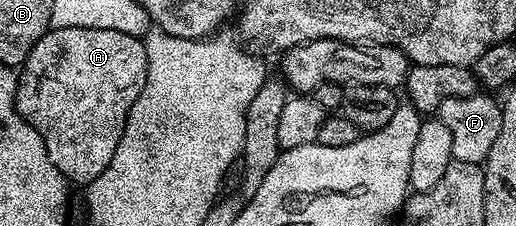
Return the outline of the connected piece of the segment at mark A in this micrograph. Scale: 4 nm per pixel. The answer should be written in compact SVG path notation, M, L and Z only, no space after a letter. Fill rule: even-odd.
M82 26L51 27L34 50L30 50L19 69L16 109L30 126L34 126L34 130L38 130L42 142L46 142L50 162L58 166L64 179L73 185L87 186L106 170L106 166L110 166L126 118L134 102L138 102L138 94L142 94L142 86L146 86L146 46L141 37L121 34L118 30L94 30Z

